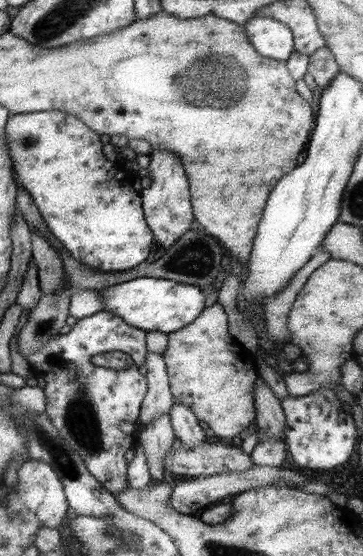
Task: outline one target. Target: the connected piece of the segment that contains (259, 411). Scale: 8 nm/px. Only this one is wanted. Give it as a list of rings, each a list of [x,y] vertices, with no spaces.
[[[257,378],[255,382],[255,422],[261,432],[270,437],[284,438],[285,414],[282,410],[281,401],[269,389],[263,378]]]

